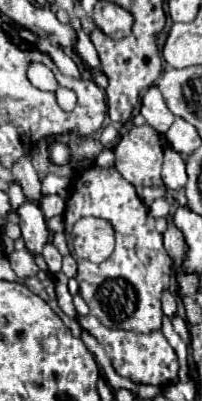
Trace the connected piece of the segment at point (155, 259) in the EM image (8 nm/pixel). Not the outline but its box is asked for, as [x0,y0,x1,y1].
[63,167,171,333]

